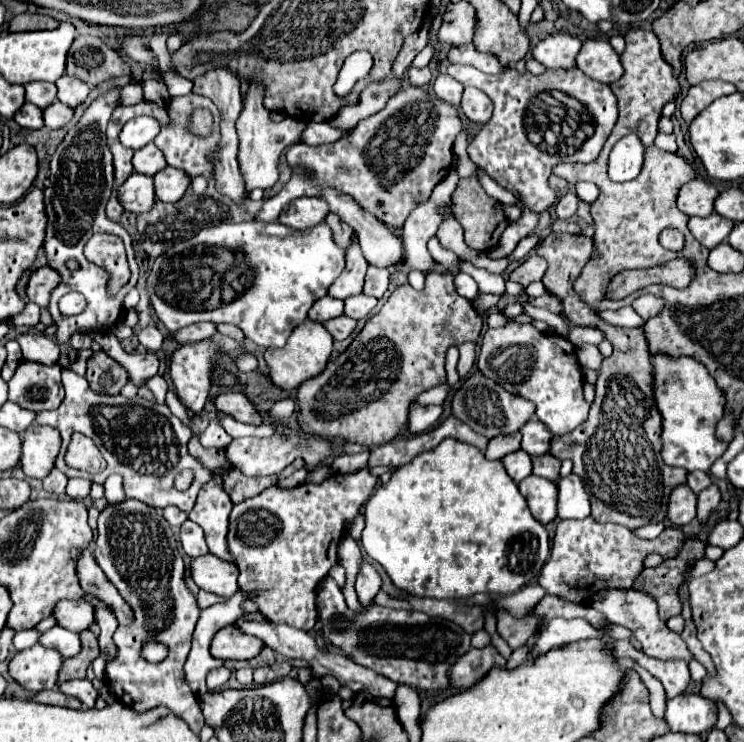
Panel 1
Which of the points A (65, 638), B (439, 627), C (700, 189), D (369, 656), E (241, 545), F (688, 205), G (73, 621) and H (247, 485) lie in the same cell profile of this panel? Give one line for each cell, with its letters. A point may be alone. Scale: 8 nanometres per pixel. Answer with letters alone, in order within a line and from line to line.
A
B D
C F
E
G
H

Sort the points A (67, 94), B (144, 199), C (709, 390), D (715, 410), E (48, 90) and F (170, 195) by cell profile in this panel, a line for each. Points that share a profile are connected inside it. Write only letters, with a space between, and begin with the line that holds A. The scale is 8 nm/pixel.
A
B
C D
E
F

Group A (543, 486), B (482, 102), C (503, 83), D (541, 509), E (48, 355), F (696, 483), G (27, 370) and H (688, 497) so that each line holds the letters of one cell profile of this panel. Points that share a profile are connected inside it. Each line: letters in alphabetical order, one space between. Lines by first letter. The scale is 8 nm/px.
A D
B
C
E
F
G
H

